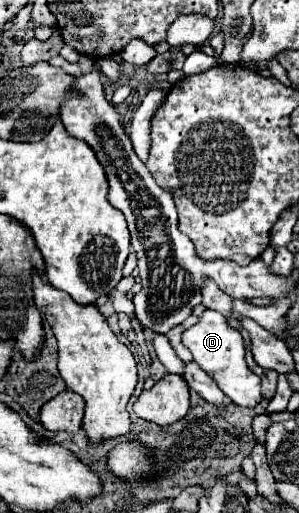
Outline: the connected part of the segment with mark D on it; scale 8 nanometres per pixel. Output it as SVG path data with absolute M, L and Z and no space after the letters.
M204 310L198 322L184 330L182 344L192 352L194 362L220 386L220 390L238 406L252 408L260 402L260 376L256 376L244 358L244 340L236 328L230 328L226 318L214 310Z

